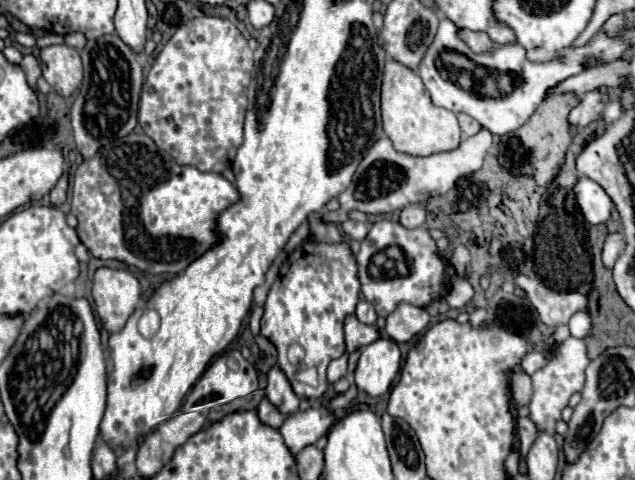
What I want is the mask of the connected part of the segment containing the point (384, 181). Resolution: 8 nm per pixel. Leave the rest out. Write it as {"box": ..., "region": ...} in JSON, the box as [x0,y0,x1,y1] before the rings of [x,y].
{"box":[322,129,492,223],"region":[[[480,129],[480,133],[466,137],[460,141],[458,149],[434,153],[428,157],[412,157],[408,153],[400,153],[392,147],[392,141],[388,137],[380,137],[372,149],[364,155],[360,161],[350,187],[338,197],[340,209],[338,211],[324,211],[322,221],[324,223],[342,223],[346,221],[346,213],[350,209],[358,209],[366,215],[384,215],[392,213],[396,209],[404,209],[408,205],[414,205],[416,201],[426,201],[430,197],[444,195],[450,191],[460,177],[468,177],[474,171],[482,167],[484,155],[488,147],[492,145],[492,133],[488,129]]]}

